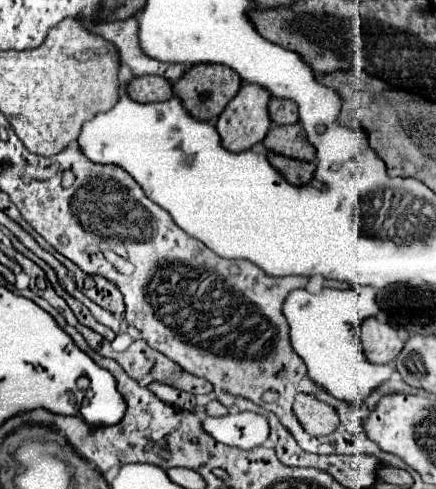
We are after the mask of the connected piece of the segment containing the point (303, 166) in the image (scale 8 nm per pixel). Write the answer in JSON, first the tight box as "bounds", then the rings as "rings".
{"bounds":[267,155,315,185],"rings":[[[267,155],[267,159],[293,185],[305,185],[313,179],[315,163],[297,163],[297,159],[281,159],[279,155]]]}

